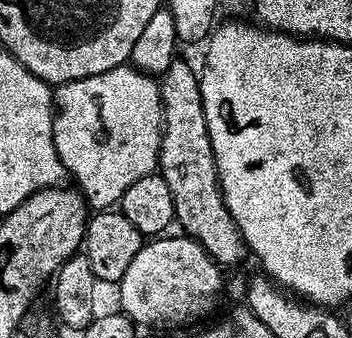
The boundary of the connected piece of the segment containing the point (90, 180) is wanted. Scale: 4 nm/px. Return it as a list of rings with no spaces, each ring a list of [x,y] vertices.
[[[125,65],[107,70],[106,73],[95,74],[94,77],[75,79],[74,82],[66,82],[59,84],[53,92],[53,123],[52,136],[54,137],[55,151],[59,155],[59,159],[63,161],[65,170],[74,175],[85,198],[85,202],[96,211],[107,210],[113,208],[121,199],[122,193],[126,191],[139,177],[153,174],[159,164],[160,152],[160,134],[163,131],[163,99],[160,95],[159,82],[153,77],[145,75],[136,68]]]

